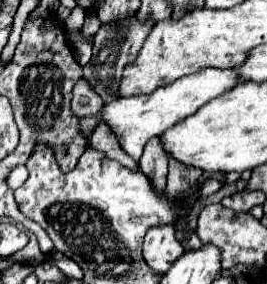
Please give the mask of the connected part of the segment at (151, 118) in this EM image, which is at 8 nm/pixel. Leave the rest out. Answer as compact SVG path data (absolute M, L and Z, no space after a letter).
M207 67L201 69L193 75L187 75L185 79L177 79L165 87L159 87L157 91L149 93L149 95L137 95L137 97L123 97L117 101L111 101L109 105L103 107L103 111L97 117L87 117L81 119L81 131L85 135L91 133L91 129L95 127L97 119L103 119L111 131L117 135L121 147L139 163L141 155L143 155L143 147L145 143L155 137L161 135L163 131L167 131L169 127L177 125L179 121L183 121L185 117L193 115L199 107L203 107L205 103L217 99L219 95L223 95L225 91L231 91L233 87L237 87L241 83L239 77L239 69L217 69L217 67Z

